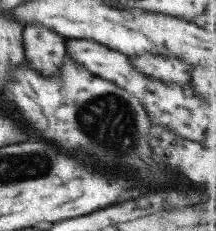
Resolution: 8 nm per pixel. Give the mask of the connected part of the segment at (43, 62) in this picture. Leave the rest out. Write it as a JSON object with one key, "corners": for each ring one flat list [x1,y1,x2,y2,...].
{"corners":[[26,26,21,32,25,62,42,76,59,72,64,58,64,38,48,32,42,26]]}

